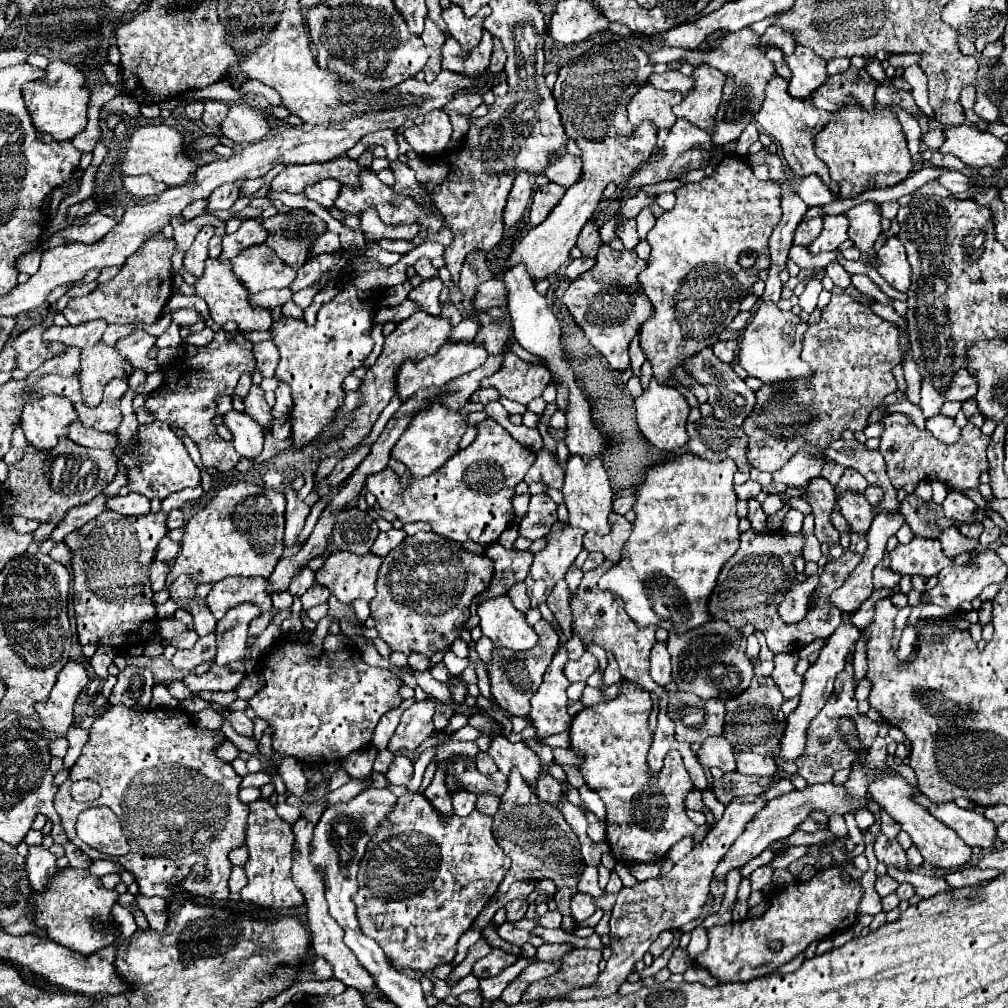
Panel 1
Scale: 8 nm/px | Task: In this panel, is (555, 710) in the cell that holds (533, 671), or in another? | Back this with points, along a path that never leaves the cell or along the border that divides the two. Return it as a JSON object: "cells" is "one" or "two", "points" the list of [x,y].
{"cells":"two","points":[[528,718],[529,713],[532,712],[532,706],[530,706],[531,697],[541,686],[543,675],[562,642]]}

